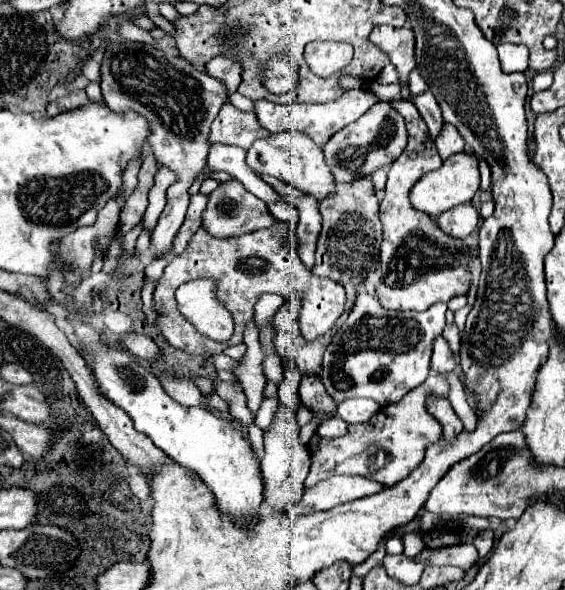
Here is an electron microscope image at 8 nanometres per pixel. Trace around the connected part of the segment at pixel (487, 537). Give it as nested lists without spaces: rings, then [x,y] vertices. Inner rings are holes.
[[[481,532],[481,538],[477,538],[477,542],[473,542],[473,546],[479,550],[479,558],[485,560],[493,548],[493,532]]]

